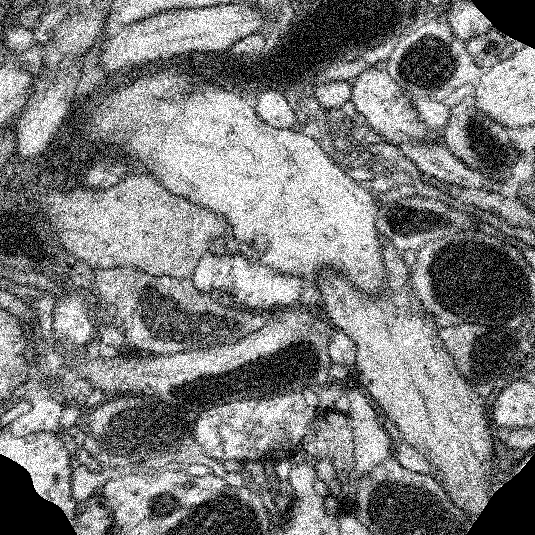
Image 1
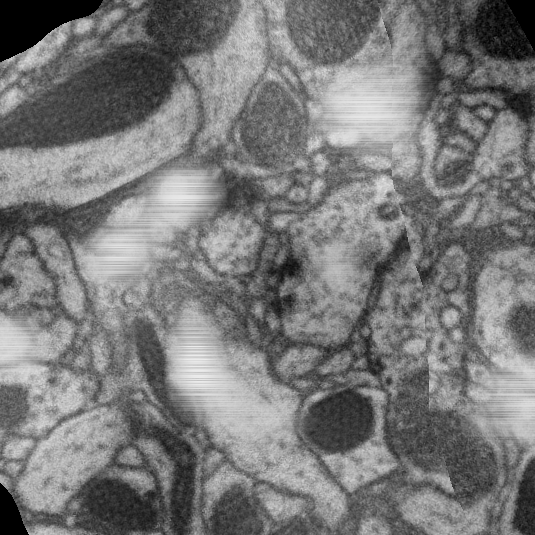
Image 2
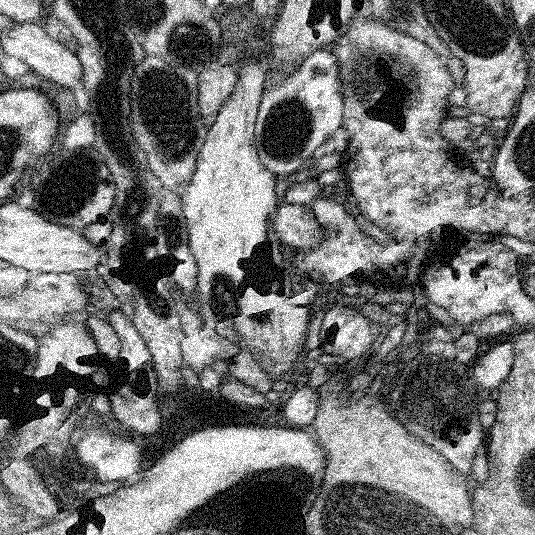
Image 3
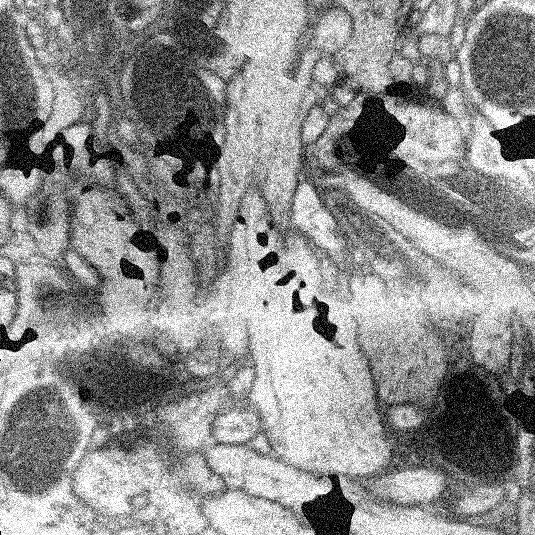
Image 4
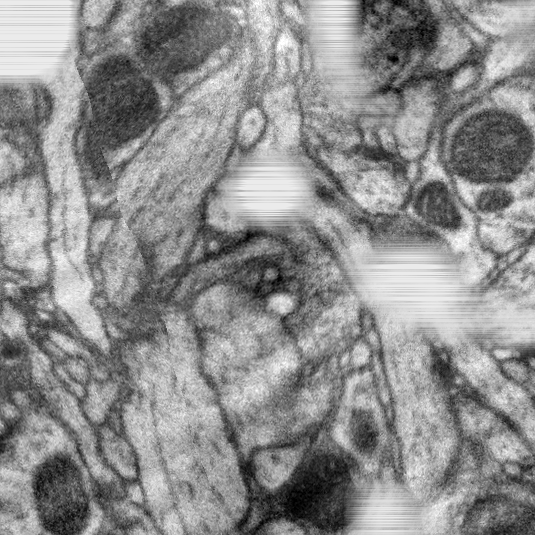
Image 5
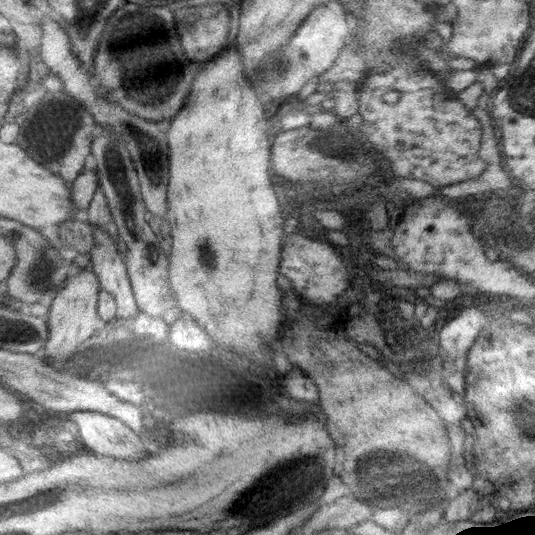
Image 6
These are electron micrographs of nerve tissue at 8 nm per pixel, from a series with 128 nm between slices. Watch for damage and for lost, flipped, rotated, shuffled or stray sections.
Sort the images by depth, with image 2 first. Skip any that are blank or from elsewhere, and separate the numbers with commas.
2, 3, 6, 1, 4, 5

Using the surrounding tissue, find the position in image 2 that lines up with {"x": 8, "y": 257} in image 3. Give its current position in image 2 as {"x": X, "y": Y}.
{"x": 19, "y": 464}

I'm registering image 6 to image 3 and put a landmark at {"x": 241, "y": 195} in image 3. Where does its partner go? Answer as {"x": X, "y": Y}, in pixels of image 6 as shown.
{"x": 226, "y": 129}

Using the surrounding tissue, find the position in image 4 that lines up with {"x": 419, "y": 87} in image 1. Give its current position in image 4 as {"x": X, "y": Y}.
{"x": 73, "y": 282}

